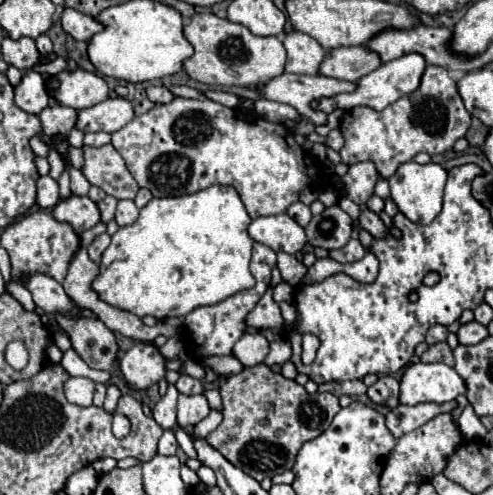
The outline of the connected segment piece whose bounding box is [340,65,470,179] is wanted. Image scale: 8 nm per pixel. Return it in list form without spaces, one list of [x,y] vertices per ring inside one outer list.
[[[426,67],[420,87],[388,105],[384,111],[374,111],[370,107],[354,107],[342,115],[340,131],[346,139],[340,157],[346,165],[372,161],[382,175],[382,179],[390,179],[398,165],[414,159],[416,153],[426,151],[430,155],[438,155],[448,151],[456,139],[464,137],[470,127],[470,113],[464,109],[462,97],[456,89],[456,83],[450,79],[444,67]]]

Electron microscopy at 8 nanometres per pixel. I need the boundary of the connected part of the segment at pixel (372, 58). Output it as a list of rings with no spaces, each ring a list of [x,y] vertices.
[[[338,47],[330,49],[324,57],[318,75],[334,77],[340,81],[356,81],[366,73],[372,73],[382,63],[374,51],[366,47]]]

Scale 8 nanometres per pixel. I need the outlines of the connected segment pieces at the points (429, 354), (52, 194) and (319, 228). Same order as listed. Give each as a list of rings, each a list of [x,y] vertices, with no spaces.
[[[438,343],[438,345],[430,345],[428,351],[420,357],[424,363],[434,363],[434,361],[440,361],[440,363],[446,363],[446,365],[454,365],[454,357],[452,357],[452,349],[448,347],[448,343]]]
[[[52,177],[38,179],[38,205],[54,207],[58,203],[58,181]]]
[[[326,207],[324,213],[312,217],[306,227],[306,237],[312,247],[324,247],[328,251],[342,249],[352,233],[352,219],[338,207]]]

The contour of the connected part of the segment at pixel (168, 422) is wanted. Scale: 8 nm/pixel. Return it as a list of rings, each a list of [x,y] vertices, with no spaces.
[[[170,385],[166,395],[152,409],[152,417],[162,429],[172,429],[176,425],[176,399],[178,399],[178,389]]]

